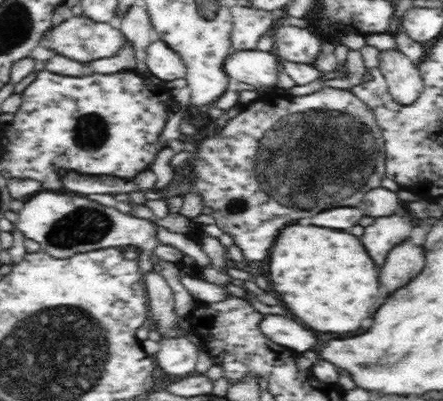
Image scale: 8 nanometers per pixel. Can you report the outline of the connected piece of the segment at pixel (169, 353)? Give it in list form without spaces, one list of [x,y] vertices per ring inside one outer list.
[[[186,338],[163,340],[161,349],[155,353],[153,359],[163,376],[173,377],[178,381],[196,375],[195,367],[199,352]]]

